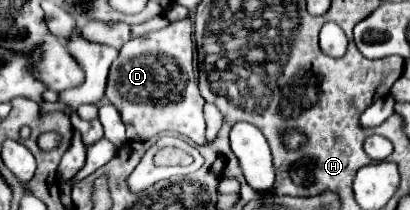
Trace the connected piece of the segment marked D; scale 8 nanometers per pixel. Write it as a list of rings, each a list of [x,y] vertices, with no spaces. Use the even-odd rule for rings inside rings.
[[[178,20],[170,22],[166,28],[152,32],[142,38],[134,38],[120,50],[114,60],[108,76],[106,98],[118,108],[122,114],[122,122],[126,124],[128,140],[148,140],[160,132],[178,132],[188,136],[196,144],[206,144],[206,120],[204,120],[204,98],[198,92],[198,82],[192,70],[194,62],[194,44],[192,44],[192,22]]]

